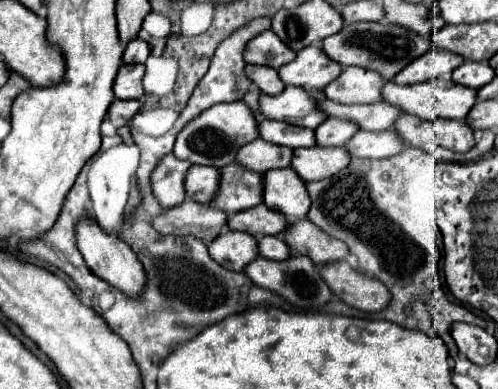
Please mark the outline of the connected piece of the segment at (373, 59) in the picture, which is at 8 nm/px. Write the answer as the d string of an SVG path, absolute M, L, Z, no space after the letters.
M354 22L344 26L338 34L324 38L324 52L342 66L360 66L382 74L386 80L392 80L398 70L408 66L412 60L420 58L432 48L432 38L420 36L404 26L392 26L390 22Z

